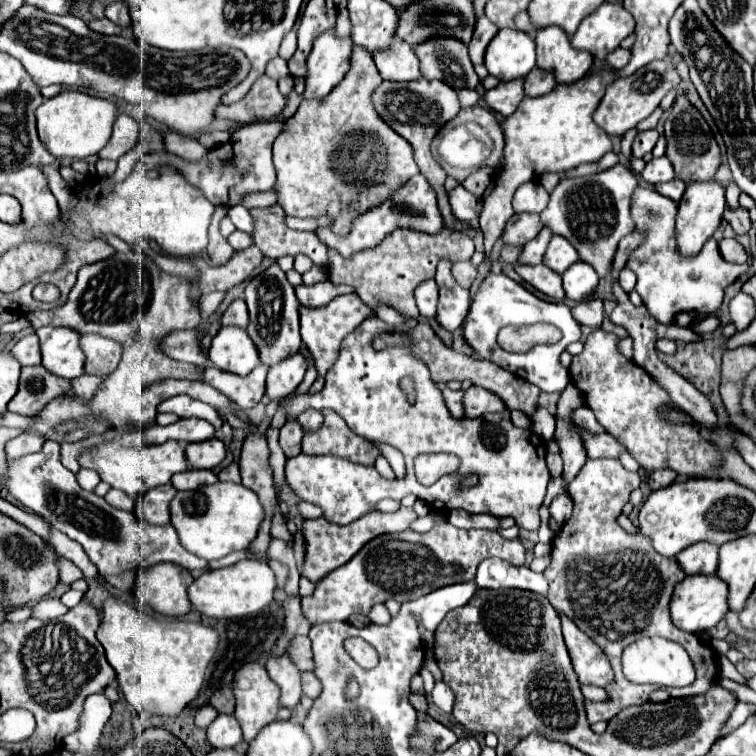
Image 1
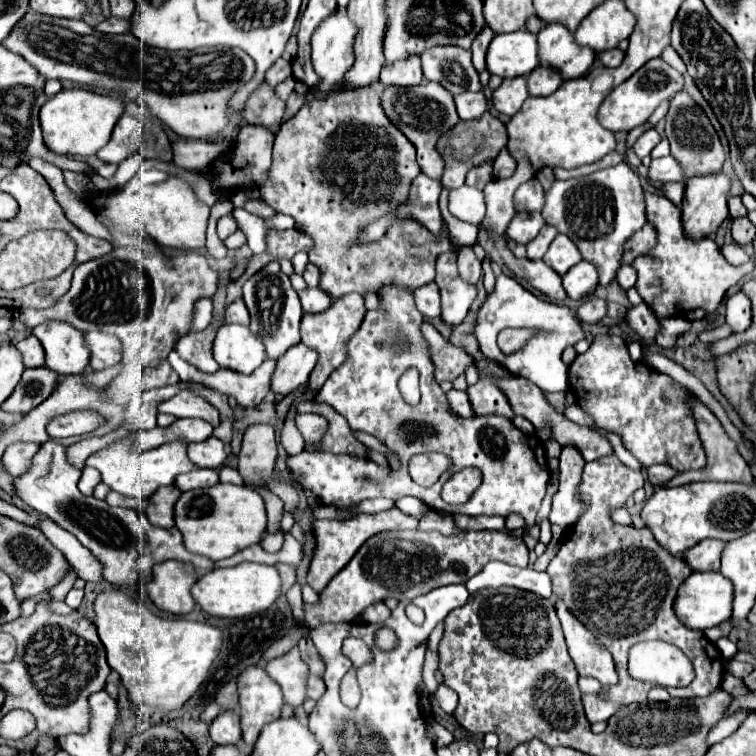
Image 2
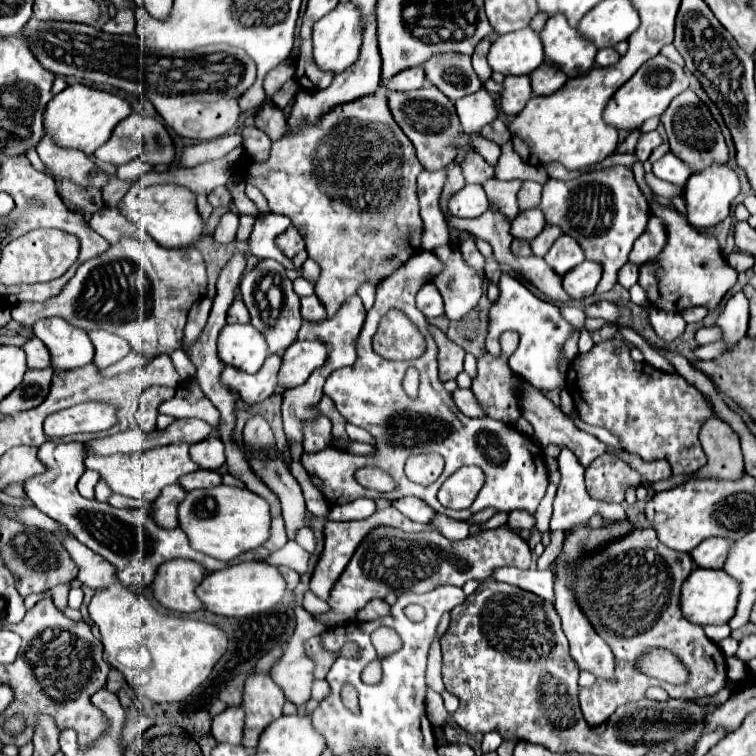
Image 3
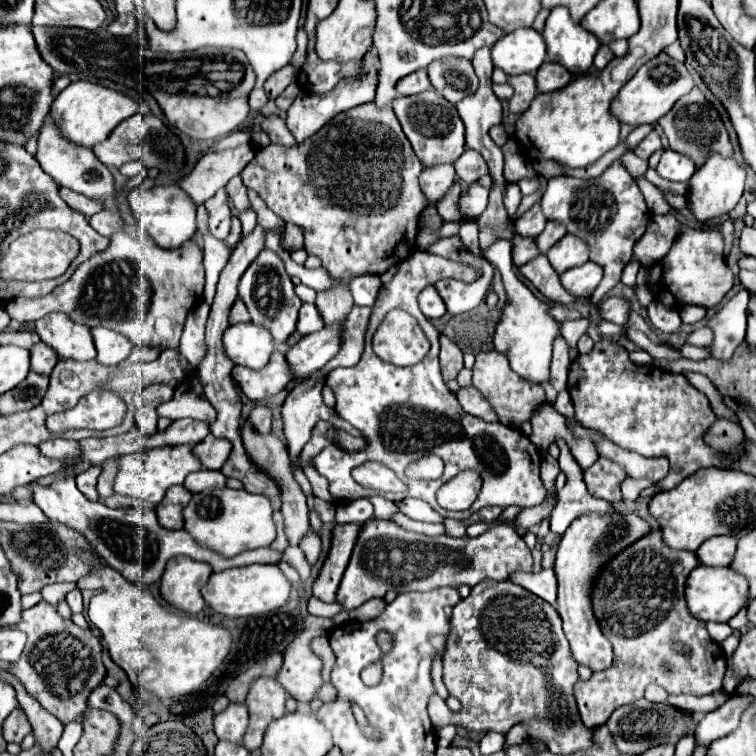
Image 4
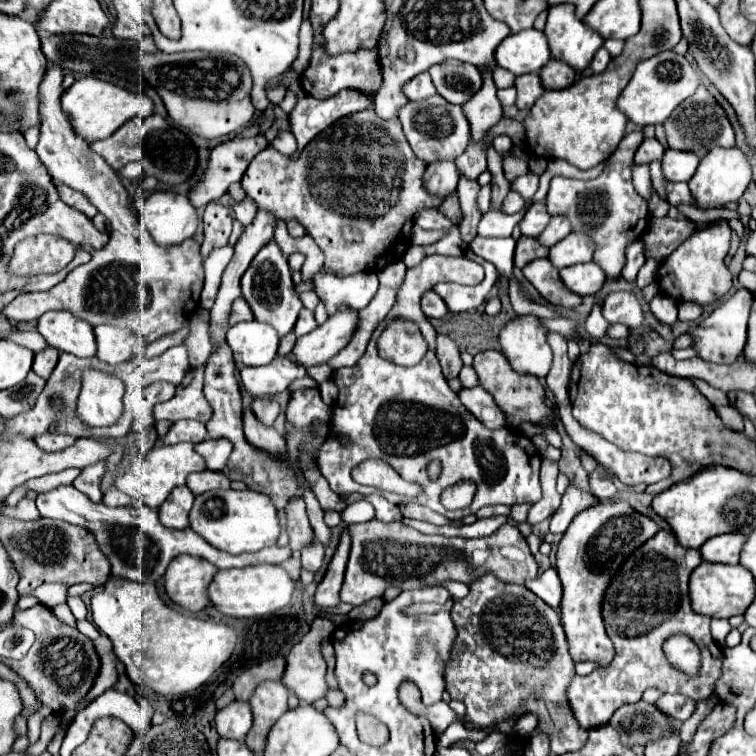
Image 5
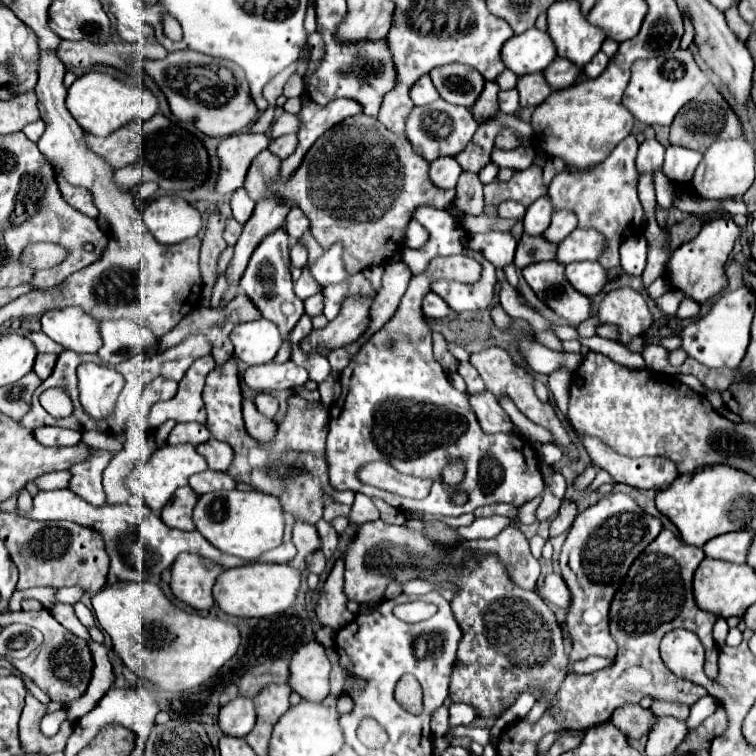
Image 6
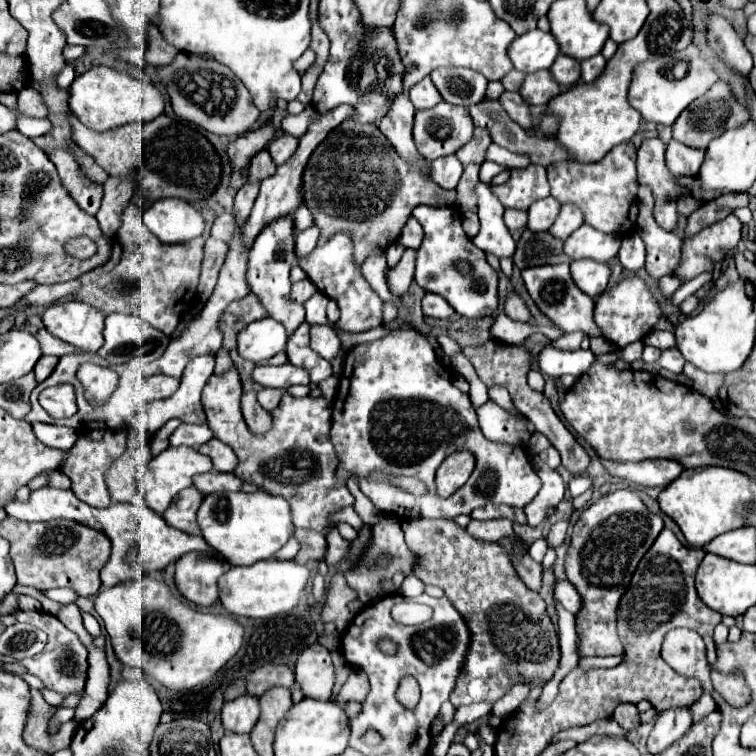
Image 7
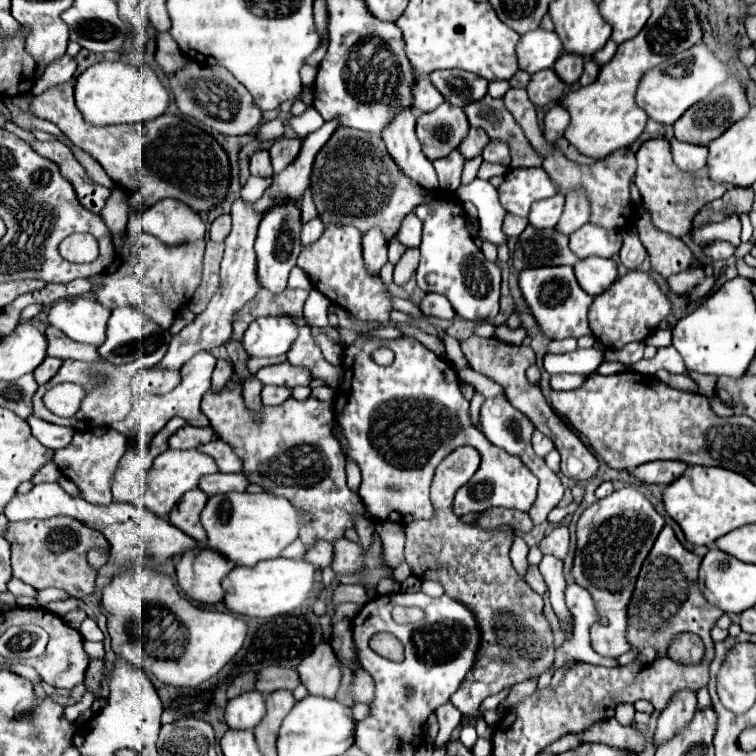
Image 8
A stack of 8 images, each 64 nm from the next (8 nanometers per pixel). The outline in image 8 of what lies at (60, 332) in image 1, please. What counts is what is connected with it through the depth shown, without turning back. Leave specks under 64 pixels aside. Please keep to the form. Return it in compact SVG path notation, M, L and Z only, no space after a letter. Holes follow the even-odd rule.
M90 296L60 300L48 310L48 324L80 344L104 344L110 310Z

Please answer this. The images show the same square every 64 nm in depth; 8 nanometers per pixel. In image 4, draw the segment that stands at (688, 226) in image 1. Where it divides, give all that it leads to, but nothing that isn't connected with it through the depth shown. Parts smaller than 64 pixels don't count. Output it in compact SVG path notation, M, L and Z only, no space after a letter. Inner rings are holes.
M718 154L710 156L702 168L694 172L694 176L688 182L688 208L692 216L700 222L718 218L728 214L740 200L744 192L744 182L746 182L746 172L744 168L734 160L734 158L722 158Z

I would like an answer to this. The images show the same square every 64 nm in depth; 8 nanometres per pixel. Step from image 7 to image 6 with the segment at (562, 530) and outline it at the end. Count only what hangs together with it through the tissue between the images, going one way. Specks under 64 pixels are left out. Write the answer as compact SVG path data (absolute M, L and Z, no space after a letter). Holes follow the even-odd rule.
M564 498L564 500L562 500L562 506L560 506L560 510L558 510L558 516L556 516L556 518L552 520L552 524L550 524L550 536L558 536L558 534L566 532L566 530L572 526L576 514L578 514L578 504L576 504L574 500Z

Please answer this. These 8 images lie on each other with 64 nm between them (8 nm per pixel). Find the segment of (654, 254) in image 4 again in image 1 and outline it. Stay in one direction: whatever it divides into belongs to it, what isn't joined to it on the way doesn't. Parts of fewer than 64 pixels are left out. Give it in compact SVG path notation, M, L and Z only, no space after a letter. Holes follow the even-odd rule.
M628 234L624 240L620 240L618 244L618 250L616 250L616 256L612 260L612 270L614 272L620 272L628 260L628 256L634 252L634 248L642 242L642 234Z

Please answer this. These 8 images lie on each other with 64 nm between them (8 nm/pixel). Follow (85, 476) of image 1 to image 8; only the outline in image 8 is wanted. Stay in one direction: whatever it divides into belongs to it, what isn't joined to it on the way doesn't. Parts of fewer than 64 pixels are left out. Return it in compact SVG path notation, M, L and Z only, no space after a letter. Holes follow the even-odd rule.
M110 428L102 436L94 436L90 432L76 432L70 446L56 450L54 462L58 464L60 472L78 486L82 500L86 500L90 504L98 504L98 506L108 506L108 504L112 504L110 480L112 480L126 448L128 448L126 436L120 432L112 432Z

